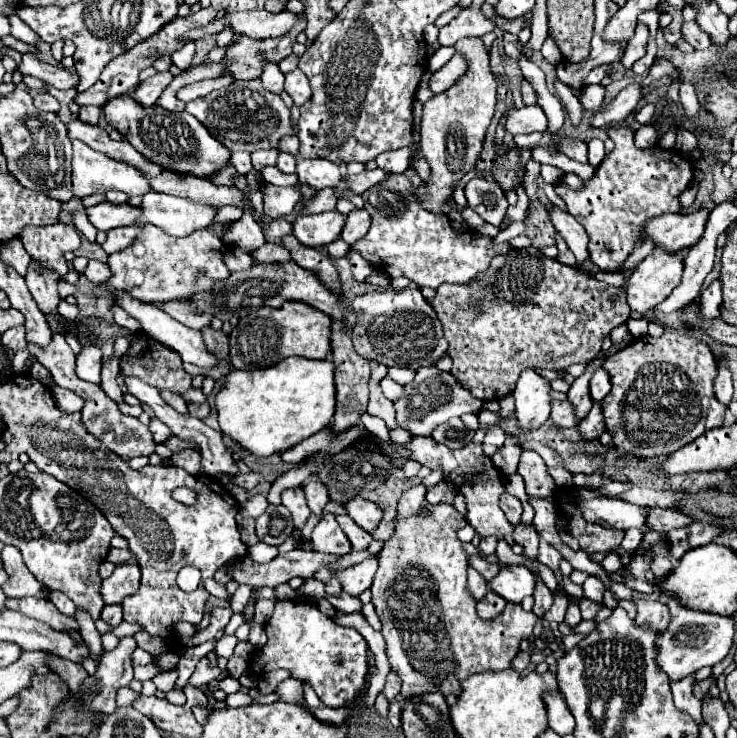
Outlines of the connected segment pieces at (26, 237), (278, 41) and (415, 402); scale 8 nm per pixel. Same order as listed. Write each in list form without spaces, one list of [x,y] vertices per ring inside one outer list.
[[[62,221],[48,227],[24,227],[20,239],[34,259],[42,261],[46,267],[58,271],[60,275],[68,273],[64,253],[78,251],[82,243],[82,237],[74,225],[66,225]]]
[[[288,31],[286,35],[274,37],[274,39],[242,37],[226,51],[226,55],[234,59],[234,63],[226,67],[226,73],[232,73],[236,79],[260,79],[262,67],[266,61],[280,63],[292,53],[296,35],[298,31]]]
[[[422,367],[416,371],[416,377],[410,385],[404,387],[404,397],[400,401],[394,403],[396,407],[396,419],[400,423],[402,429],[412,431],[414,435],[422,435],[422,437],[430,437],[432,431],[446,423],[452,417],[462,417],[464,413],[474,413],[478,409],[482,409],[484,401],[476,399],[470,389],[462,387],[462,383],[458,381],[456,375],[452,375],[450,371],[438,371],[438,367]]]

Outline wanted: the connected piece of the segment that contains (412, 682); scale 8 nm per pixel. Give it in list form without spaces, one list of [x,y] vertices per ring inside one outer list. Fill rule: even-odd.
[[[410,487],[398,503],[398,525],[396,533],[386,541],[384,549],[378,553],[378,571],[372,581],[372,603],[382,621],[382,635],[386,639],[386,655],[392,671],[402,679],[402,697],[420,697],[432,691],[444,695],[460,695],[460,683],[486,669],[504,669],[510,667],[512,659],[520,653],[520,643],[532,637],[532,629],[538,617],[532,611],[524,611],[518,603],[508,603],[506,609],[494,619],[480,619],[476,613],[476,601],[466,587],[466,569],[468,555],[462,551],[462,543],[456,537],[456,531],[466,525],[466,519],[452,505],[428,505],[426,487]],[[420,507],[430,509],[430,517],[420,519],[416,511]]]

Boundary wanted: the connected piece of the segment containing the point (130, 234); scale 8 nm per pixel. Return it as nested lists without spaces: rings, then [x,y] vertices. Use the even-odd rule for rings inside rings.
[[[116,227],[108,231],[108,237],[102,247],[106,253],[116,253],[130,247],[134,239],[136,239],[136,227]]]

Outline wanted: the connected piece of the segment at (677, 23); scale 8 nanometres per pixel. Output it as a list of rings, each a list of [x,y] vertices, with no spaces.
[[[662,3],[660,7],[664,7],[664,9],[674,17],[674,21],[672,21],[668,27],[664,27],[664,37],[666,37],[666,41],[668,41],[668,43],[678,43],[678,41],[682,39],[682,23],[684,23],[682,11],[680,11],[680,9],[674,9],[674,7],[666,5],[666,3]]]

